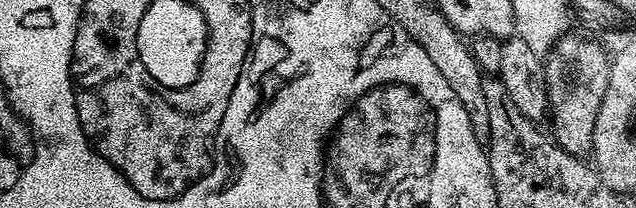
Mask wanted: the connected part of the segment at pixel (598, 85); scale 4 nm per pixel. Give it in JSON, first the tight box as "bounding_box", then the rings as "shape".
{"bounding_box":[545,33,610,157],"shape":[[[571,33],[563,35],[552,46],[545,60],[545,73],[547,75],[547,95],[550,110],[550,122],[554,127],[553,138],[556,143],[570,154],[582,157],[591,152],[593,129],[596,117],[602,105],[609,77],[610,62],[604,50],[597,43],[578,43]]]}

